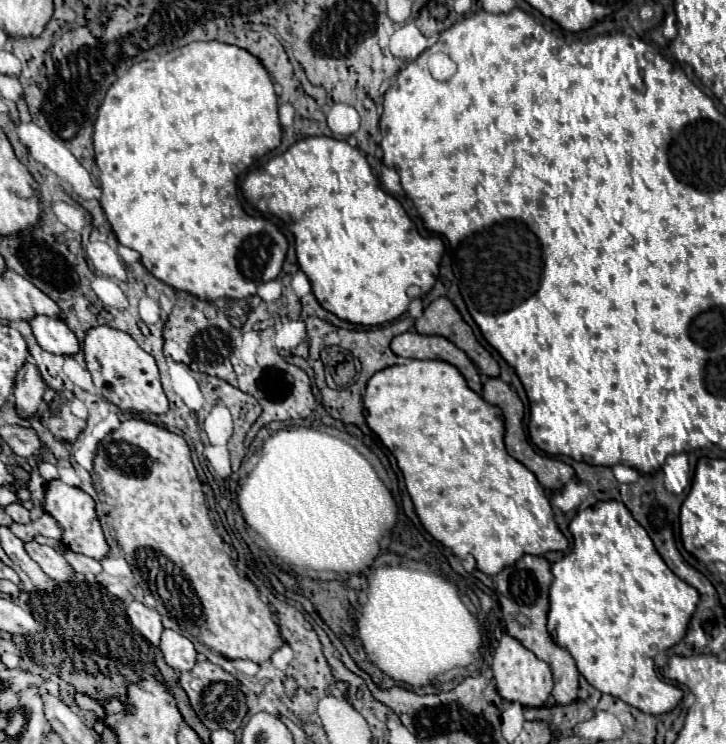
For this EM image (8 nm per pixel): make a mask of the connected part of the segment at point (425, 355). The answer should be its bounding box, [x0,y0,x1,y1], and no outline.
[391,332,481,392]

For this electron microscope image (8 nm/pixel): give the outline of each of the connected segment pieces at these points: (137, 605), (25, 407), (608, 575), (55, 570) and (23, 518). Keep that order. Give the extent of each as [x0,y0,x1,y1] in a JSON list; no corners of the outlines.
[[127,600,163,644],[13,362,45,418],[549,500,699,714],[25,540,73,582],[5,502,29,524]]

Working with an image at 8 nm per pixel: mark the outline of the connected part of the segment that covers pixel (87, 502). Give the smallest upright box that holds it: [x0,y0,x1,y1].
[43,480,109,560]

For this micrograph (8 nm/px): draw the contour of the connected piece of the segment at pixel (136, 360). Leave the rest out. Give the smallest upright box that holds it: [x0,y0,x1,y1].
[83,324,167,412]

